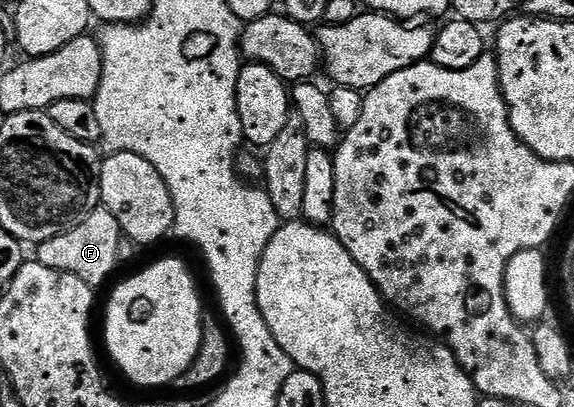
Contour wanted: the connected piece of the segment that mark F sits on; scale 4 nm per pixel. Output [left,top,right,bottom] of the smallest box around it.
[34,207,122,287]

